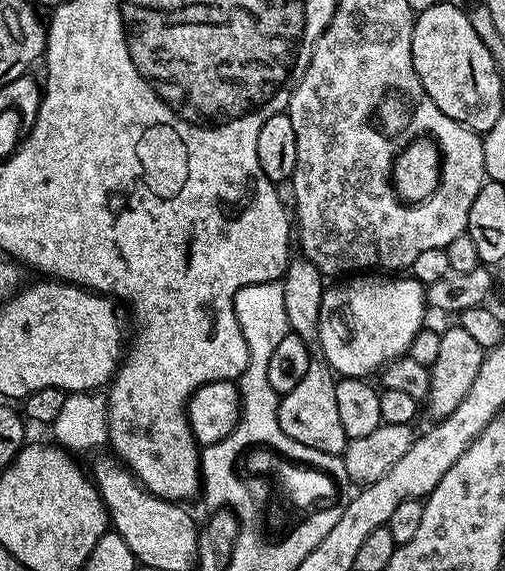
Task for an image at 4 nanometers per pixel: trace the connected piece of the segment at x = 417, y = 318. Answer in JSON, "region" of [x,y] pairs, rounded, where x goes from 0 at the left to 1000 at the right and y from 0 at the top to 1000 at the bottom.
{"region":[[[707,483],[685,501],[653,499],[644,510],[632,546],[626,597],[646,620],[646,630],[657,650],[675,662],[729,664],[760,634],[784,636],[804,625],[816,609],[816,599],[832,583],[842,564],[844,503],[816,483],[770,483],[764,494],[745,494],[739,483]]]}

